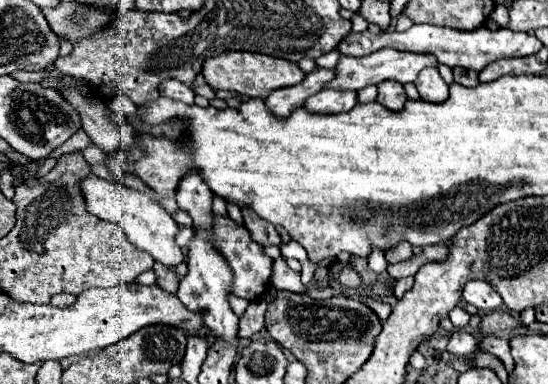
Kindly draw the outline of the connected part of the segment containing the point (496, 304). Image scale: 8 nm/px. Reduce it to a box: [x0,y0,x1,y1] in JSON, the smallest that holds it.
[463,280,503,312]

